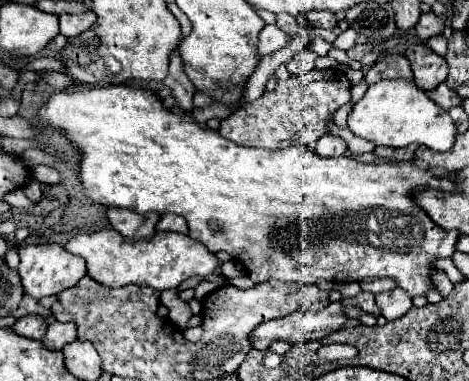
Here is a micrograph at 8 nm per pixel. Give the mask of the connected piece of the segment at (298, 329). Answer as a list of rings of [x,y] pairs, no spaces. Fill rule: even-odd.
[[[331,303],[321,311],[295,311],[287,317],[265,321],[251,331],[251,345],[265,351],[273,341],[303,343],[323,339],[333,331],[339,331],[349,319],[343,315],[341,303]]]

